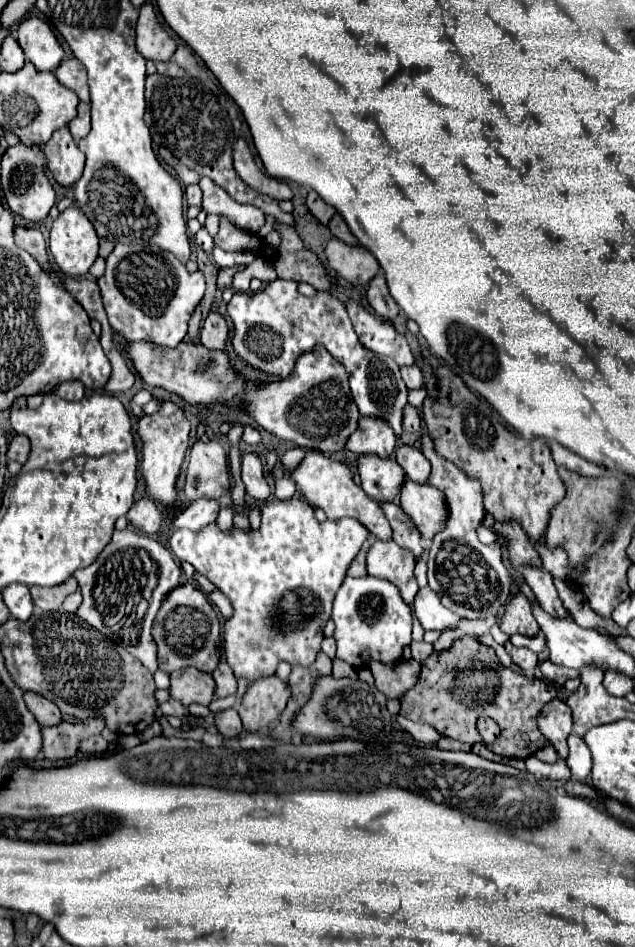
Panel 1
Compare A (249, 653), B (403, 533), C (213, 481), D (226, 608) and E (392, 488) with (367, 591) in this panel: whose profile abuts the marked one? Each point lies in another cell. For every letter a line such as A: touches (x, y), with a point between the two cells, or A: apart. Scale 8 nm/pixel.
A: touches (337, 590)
B: apart
C: apart
D: apart
E: apart

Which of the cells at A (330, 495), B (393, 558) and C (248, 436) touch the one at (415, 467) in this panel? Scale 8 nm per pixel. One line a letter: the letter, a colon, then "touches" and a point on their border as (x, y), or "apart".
A: apart
B: apart
C: apart

